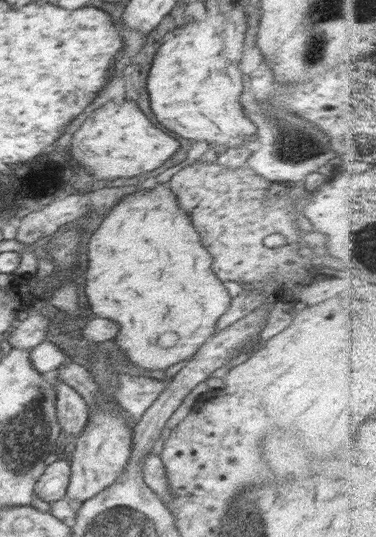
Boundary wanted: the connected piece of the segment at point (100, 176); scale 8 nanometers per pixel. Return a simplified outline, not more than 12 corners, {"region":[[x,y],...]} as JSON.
{"region":[[125,99],[74,132],[68,152],[97,180],[161,170],[179,142]]}

